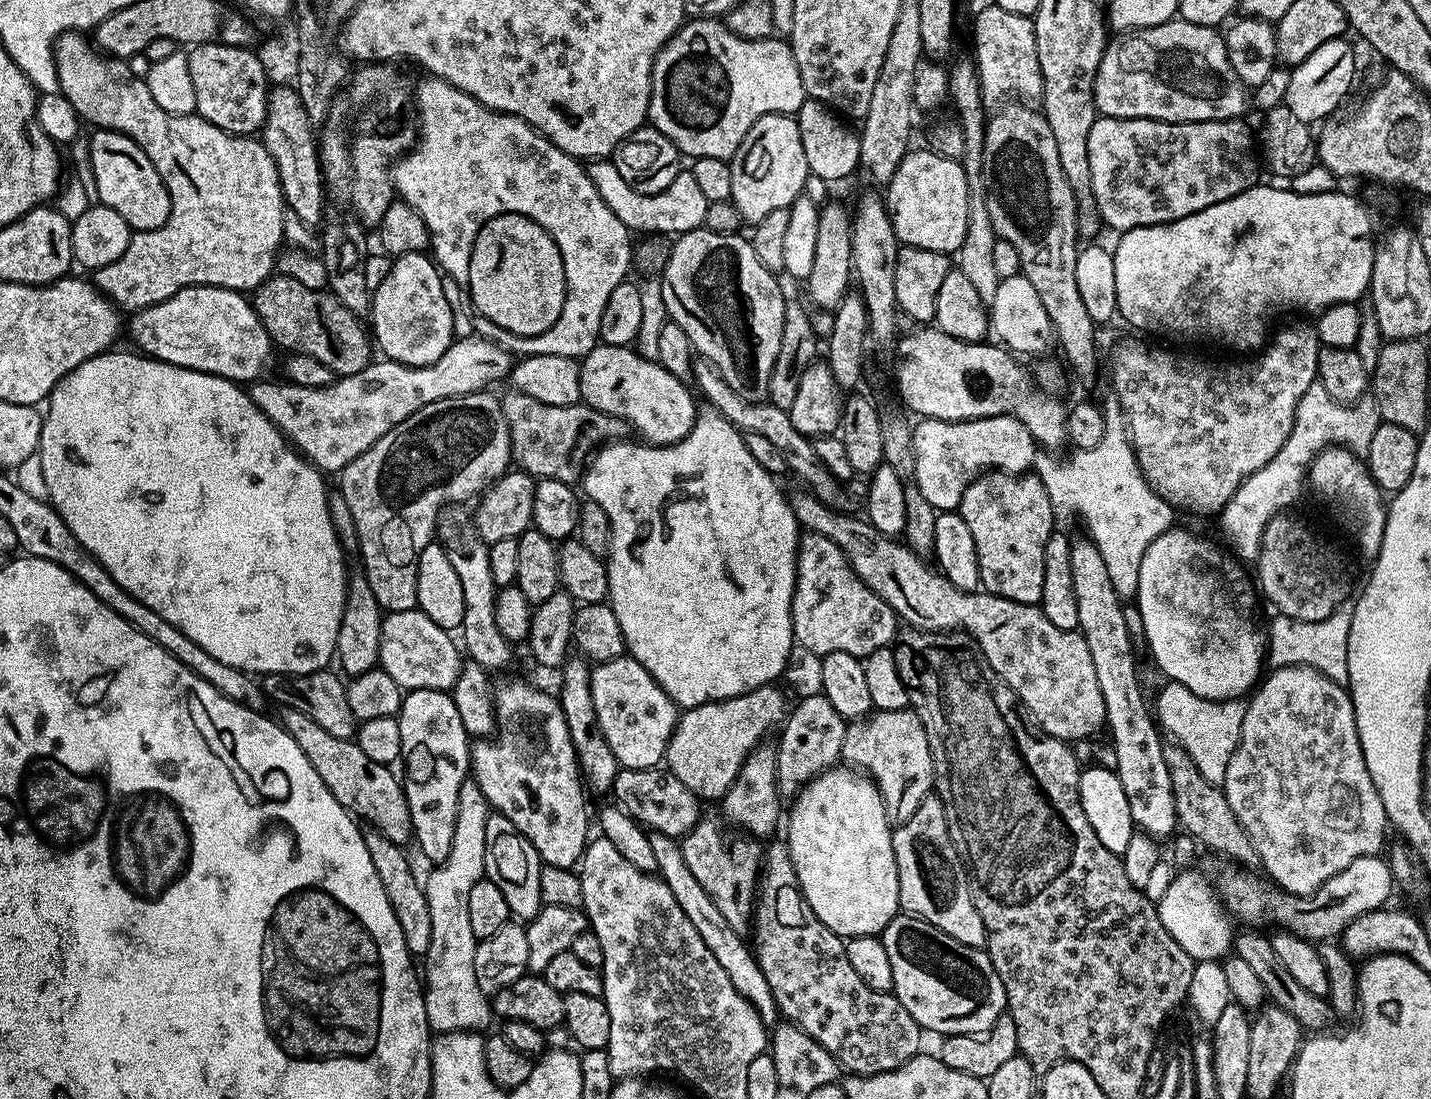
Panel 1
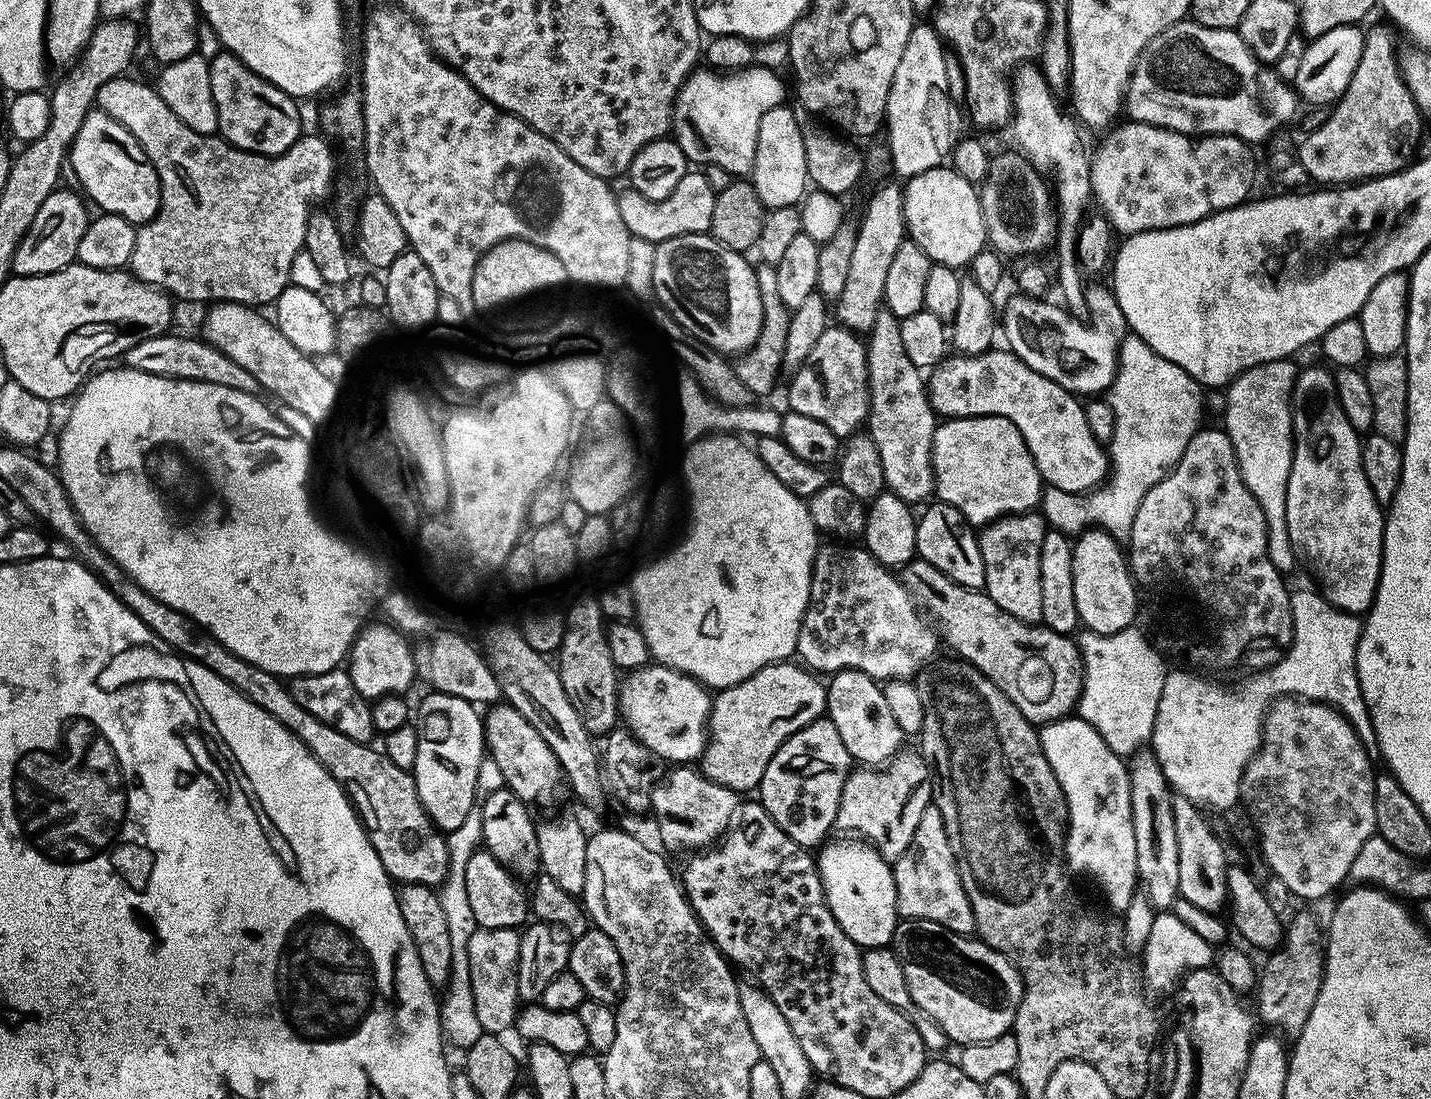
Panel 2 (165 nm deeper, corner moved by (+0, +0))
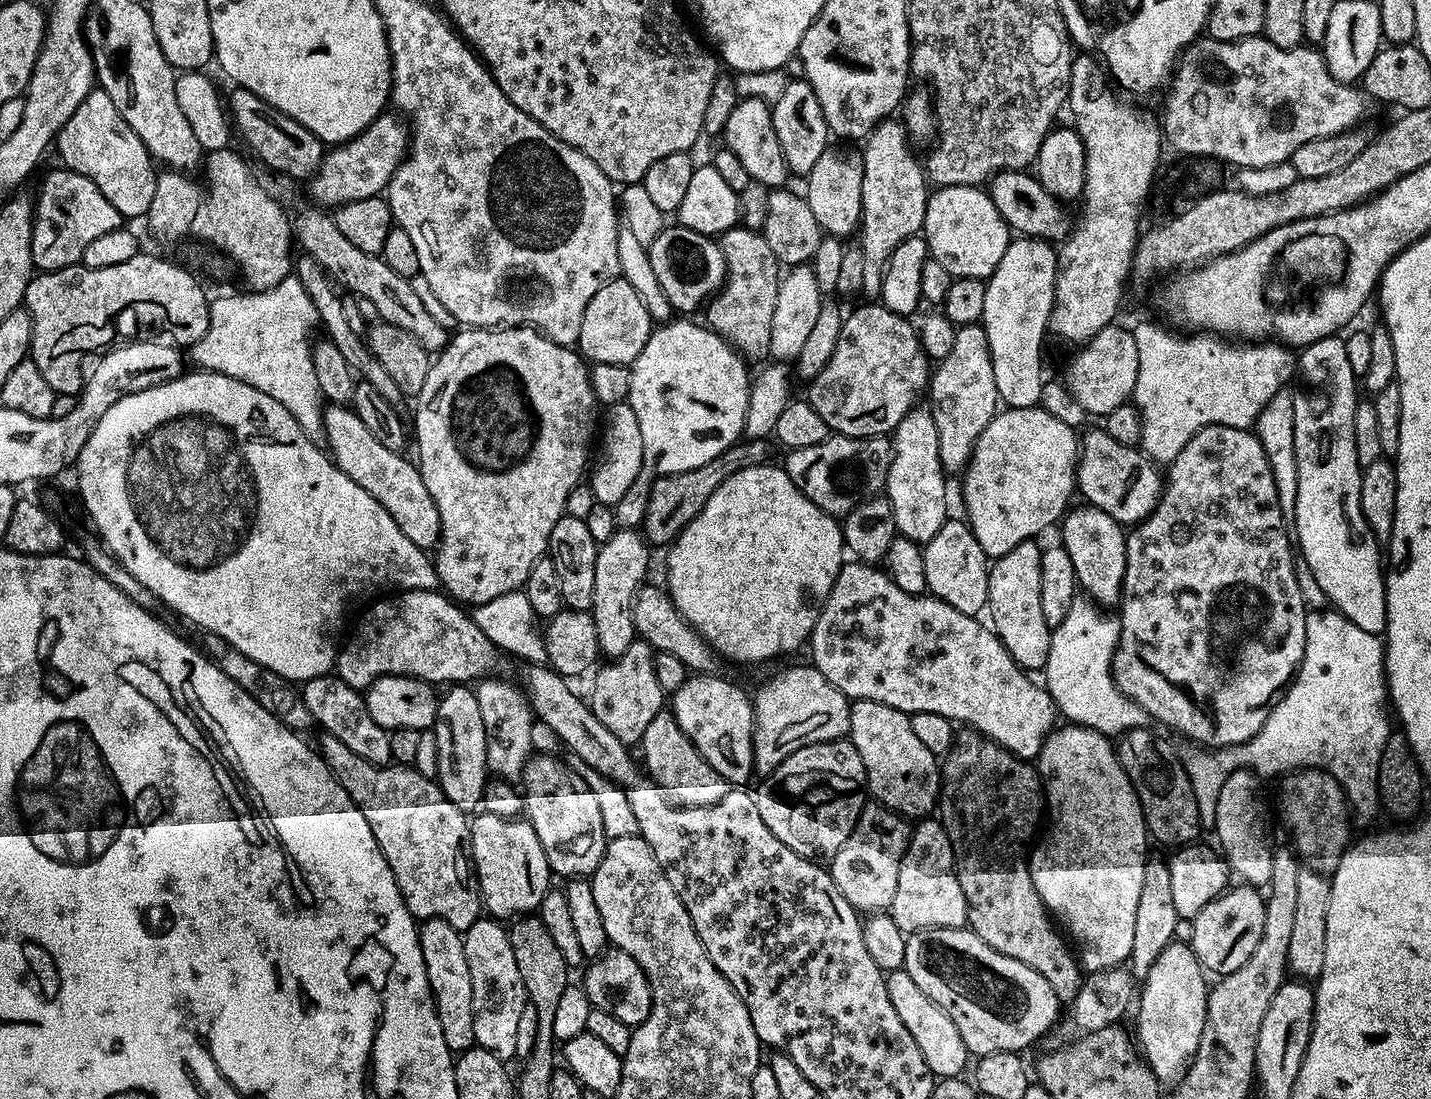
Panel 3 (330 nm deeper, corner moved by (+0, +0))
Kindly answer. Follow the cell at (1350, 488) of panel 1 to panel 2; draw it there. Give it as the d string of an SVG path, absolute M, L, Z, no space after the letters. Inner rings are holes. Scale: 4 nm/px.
M1348 429L1348 448L1332 448L1332 460L1300 460L1300 464L1292 464L1290 478L1286 486L1286 526L1288 527L1288 537L1292 543L1297 557L1301 561L1308 563L1310 571L1316 575L1318 591L1332 603L1335 608L1342 609L1343 612L1353 614L1364 614L1371 609L1372 602L1376 598L1376 588L1380 585L1380 567L1384 561L1384 525L1386 523L1386 512L1370 490L1370 482L1366 482L1366 474L1362 466L1362 458L1356 460L1356 447L1362 444L1361 437L1357 429Z

